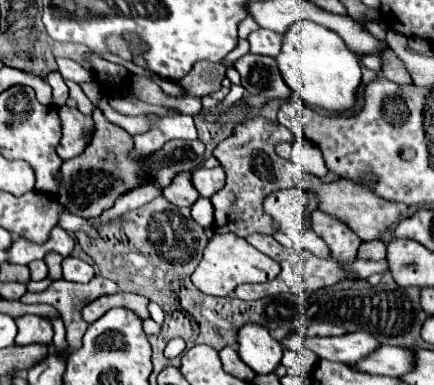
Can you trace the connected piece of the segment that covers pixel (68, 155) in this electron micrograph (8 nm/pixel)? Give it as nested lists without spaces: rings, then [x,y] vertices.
[[[57,107],[63,137],[57,145],[57,155],[67,161],[81,155],[87,147],[87,135],[95,133],[95,123],[91,115],[83,115],[79,109]]]

